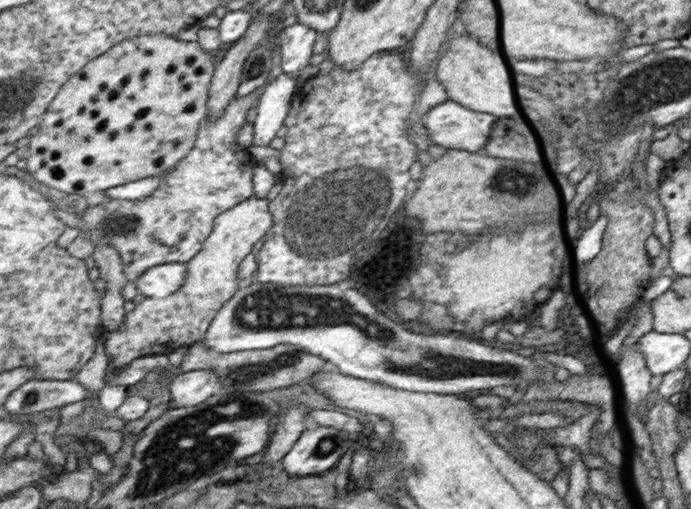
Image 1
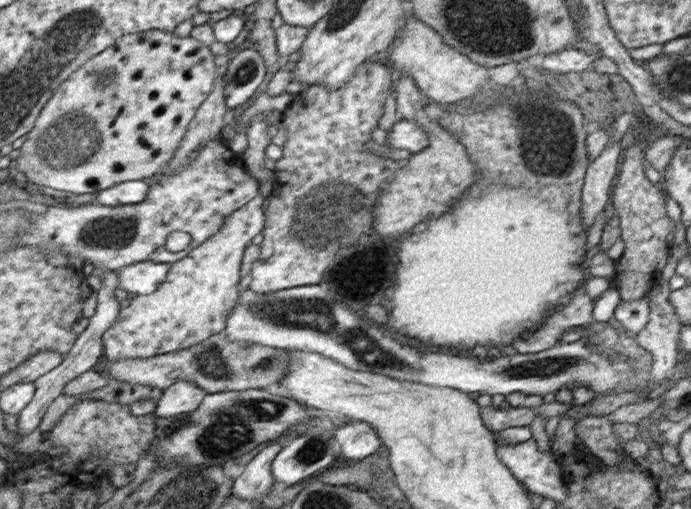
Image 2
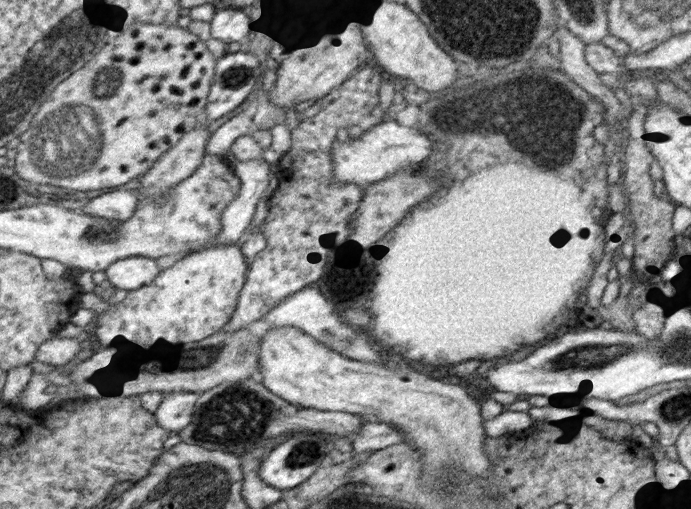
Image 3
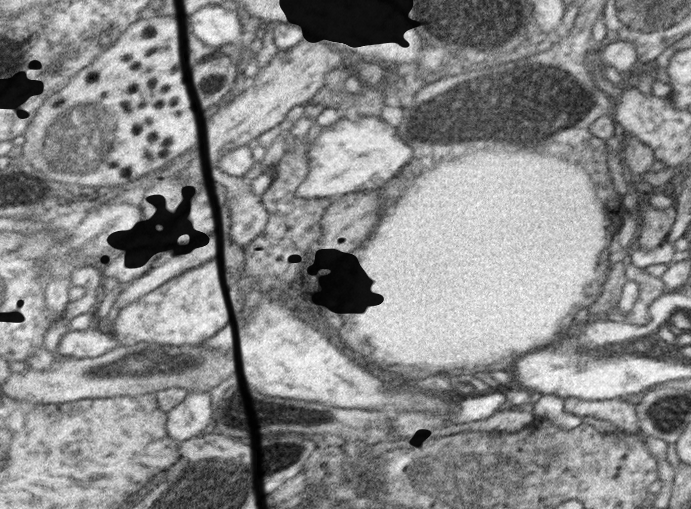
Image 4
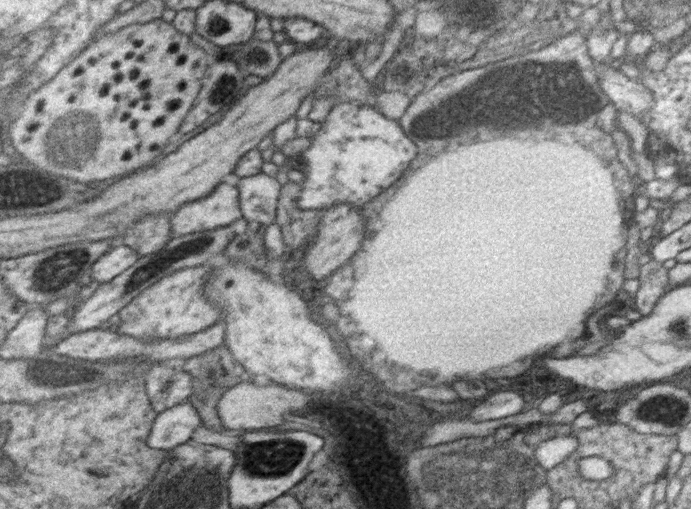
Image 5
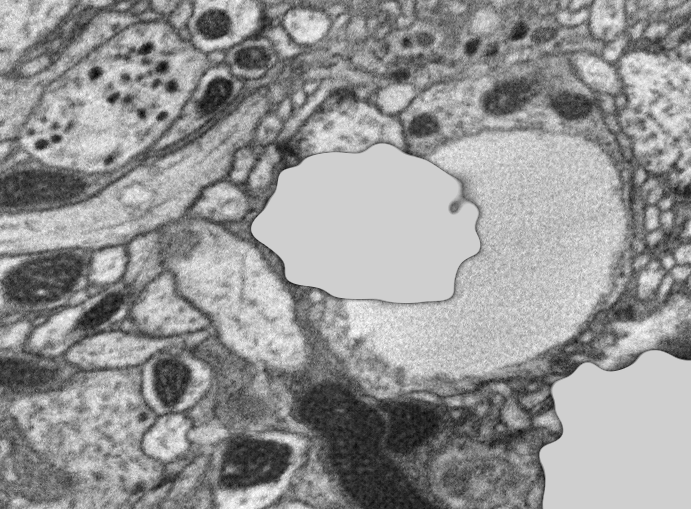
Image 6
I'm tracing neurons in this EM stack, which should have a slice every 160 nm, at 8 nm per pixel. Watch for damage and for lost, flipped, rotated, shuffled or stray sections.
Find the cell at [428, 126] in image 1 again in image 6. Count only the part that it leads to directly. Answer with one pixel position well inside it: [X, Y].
[347, 145]

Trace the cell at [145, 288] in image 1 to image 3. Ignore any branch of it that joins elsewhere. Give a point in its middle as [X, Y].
[136, 272]

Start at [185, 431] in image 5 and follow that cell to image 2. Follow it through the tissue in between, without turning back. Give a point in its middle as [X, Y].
[180, 398]

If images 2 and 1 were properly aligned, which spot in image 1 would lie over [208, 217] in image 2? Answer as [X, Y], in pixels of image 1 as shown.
[213, 216]

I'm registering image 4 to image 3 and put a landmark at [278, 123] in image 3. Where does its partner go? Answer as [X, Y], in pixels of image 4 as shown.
[264, 125]

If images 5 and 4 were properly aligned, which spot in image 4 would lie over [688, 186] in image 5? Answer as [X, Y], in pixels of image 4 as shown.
[683, 187]

